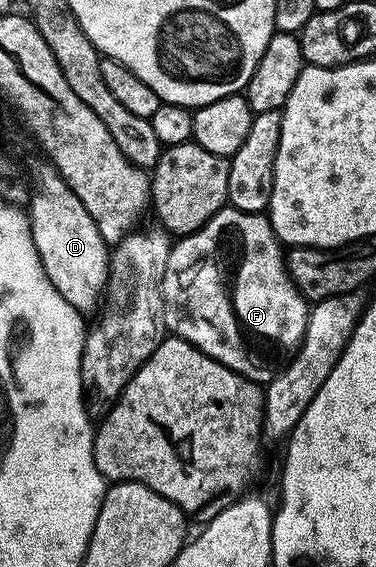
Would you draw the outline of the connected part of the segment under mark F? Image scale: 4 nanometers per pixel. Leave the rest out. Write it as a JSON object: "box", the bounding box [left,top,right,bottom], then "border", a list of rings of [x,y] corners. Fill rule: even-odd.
{"box":[163,206,308,386],"border":[[[224,206],[205,226],[201,226],[193,234],[180,236],[172,243],[169,254],[169,266],[165,266],[165,278],[163,279],[163,309],[165,310],[165,326],[168,333],[180,336],[185,342],[192,344],[194,348],[201,349],[209,358],[221,362],[229,370],[241,374],[246,380],[254,380],[260,386],[266,386],[283,371],[285,365],[299,353],[299,347],[303,344],[303,335],[307,329],[308,301],[296,290],[295,283],[287,273],[287,261],[285,259],[284,245],[275,236],[275,231],[270,219],[262,212],[242,212],[230,206]]]}

